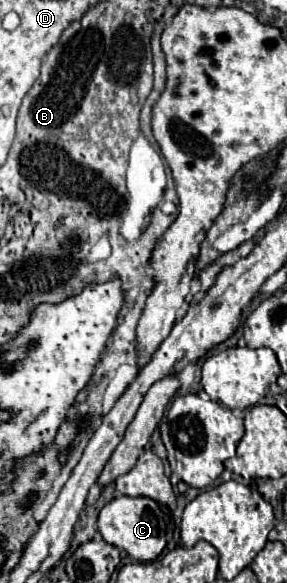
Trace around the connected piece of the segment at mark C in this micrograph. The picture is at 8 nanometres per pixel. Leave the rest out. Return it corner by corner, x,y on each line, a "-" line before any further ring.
120,496
108,502
98,516
98,532
102,538
128,552
130,558
138,562
150,562
156,560
166,548
166,518
164,510
150,498
130,498
130,496

